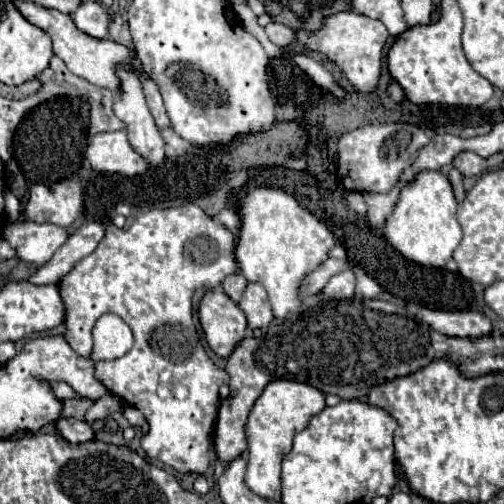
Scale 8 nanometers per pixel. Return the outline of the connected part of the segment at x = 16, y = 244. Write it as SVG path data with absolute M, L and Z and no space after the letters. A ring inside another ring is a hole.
M15 222L5 228L5 240L25 262L49 262L67 238L67 228L57 224Z

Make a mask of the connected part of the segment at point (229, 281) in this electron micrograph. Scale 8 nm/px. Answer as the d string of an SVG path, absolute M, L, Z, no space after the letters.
M231 274L223 280L223 290L233 302L241 300L241 296L245 292L245 286L247 286L247 280L245 280L243 274Z

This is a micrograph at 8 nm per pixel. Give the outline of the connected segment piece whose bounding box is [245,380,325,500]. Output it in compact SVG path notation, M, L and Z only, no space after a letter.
M273 380L265 386L263 394L257 398L249 420L247 420L247 440L249 440L249 466L245 474L245 484L263 498L279 500L281 488L281 462L291 450L293 436L301 432L309 420L325 408L325 394L315 386L295 382L295 380Z

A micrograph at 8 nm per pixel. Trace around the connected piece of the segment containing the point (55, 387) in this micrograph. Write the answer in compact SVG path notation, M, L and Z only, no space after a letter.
M53 382L53 384L51 384L51 390L53 390L53 394L55 394L59 400L75 398L75 396L77 396L77 392L75 392L69 384L65 384L65 382Z

